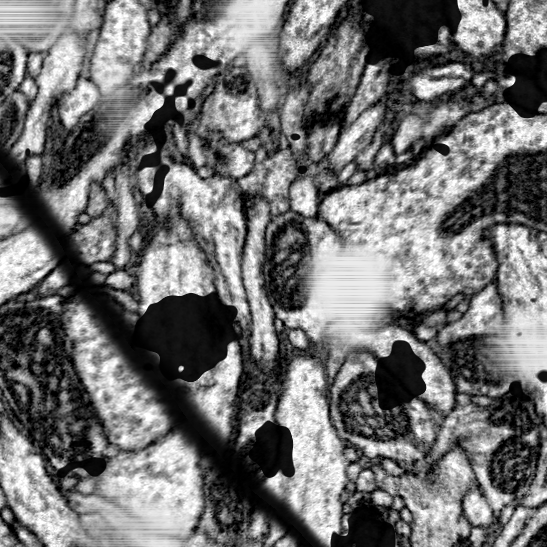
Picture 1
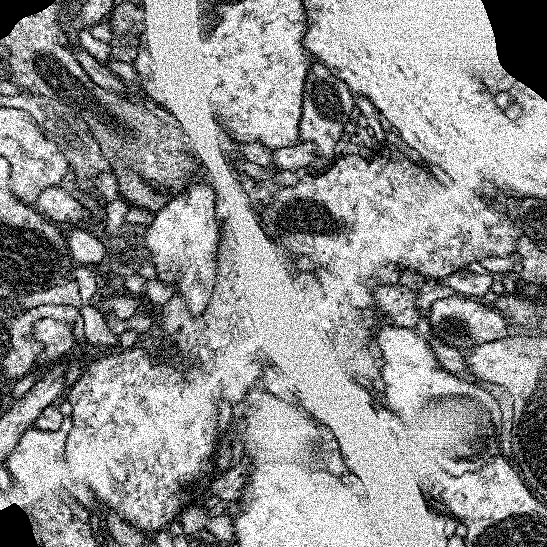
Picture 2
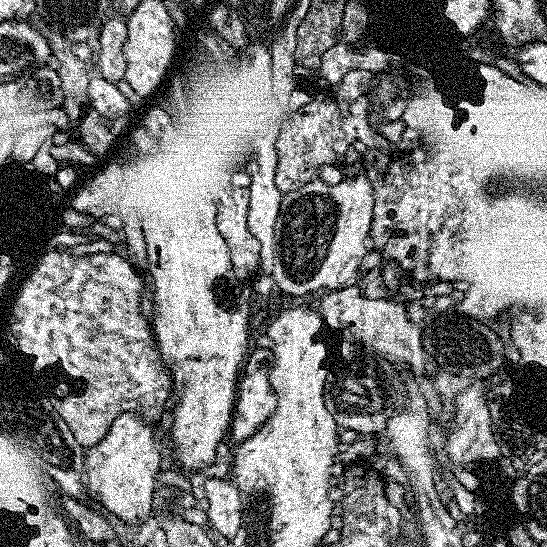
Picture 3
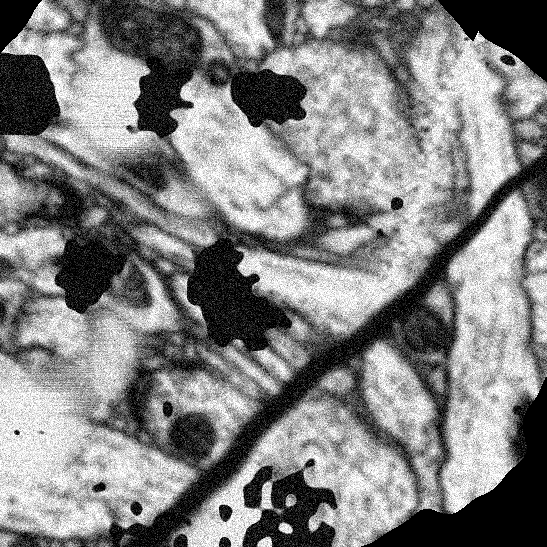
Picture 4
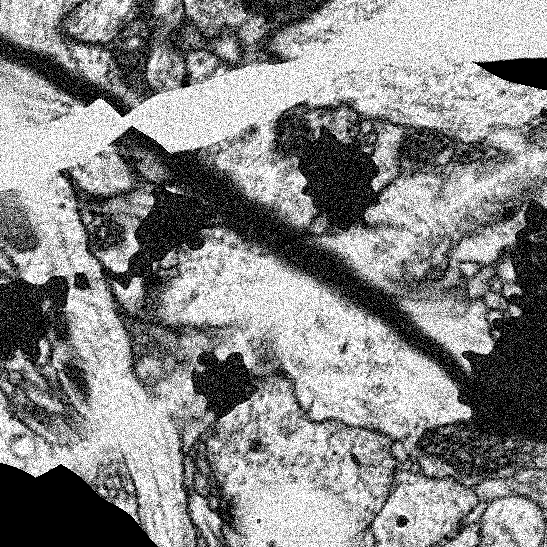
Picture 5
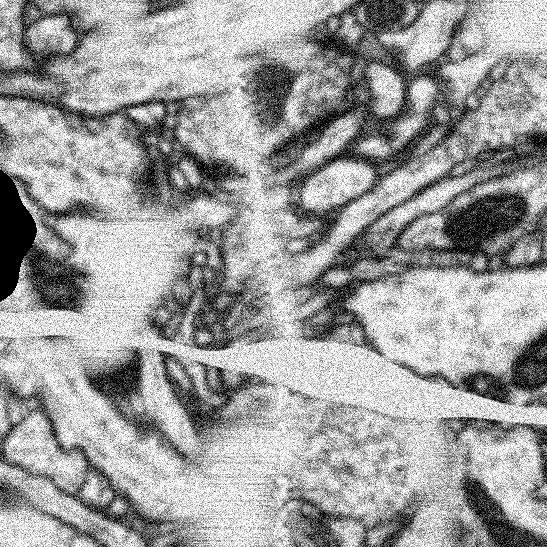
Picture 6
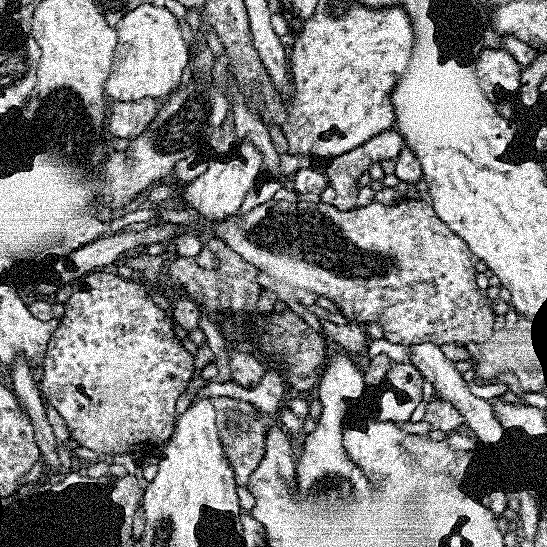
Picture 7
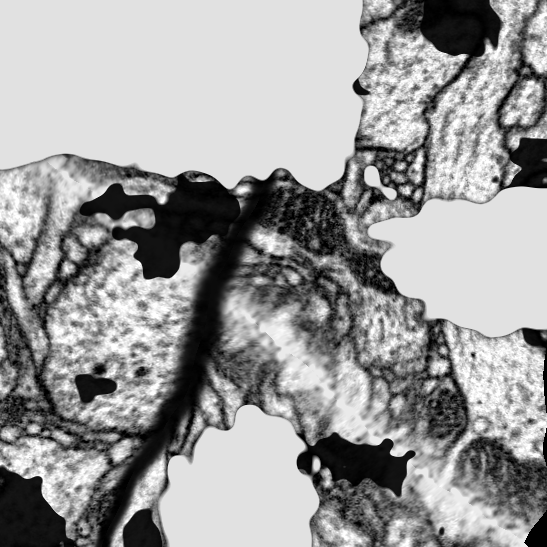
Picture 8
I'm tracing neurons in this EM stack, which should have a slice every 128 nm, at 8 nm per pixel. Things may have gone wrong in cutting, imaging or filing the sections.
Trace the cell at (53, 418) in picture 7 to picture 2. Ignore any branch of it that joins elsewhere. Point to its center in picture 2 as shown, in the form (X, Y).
(131, 540)

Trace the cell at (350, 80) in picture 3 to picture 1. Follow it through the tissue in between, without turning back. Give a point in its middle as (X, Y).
(359, 135)

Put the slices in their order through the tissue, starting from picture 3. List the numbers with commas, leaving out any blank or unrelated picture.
3, 1, 5, 4, 6, 8, 7, 2

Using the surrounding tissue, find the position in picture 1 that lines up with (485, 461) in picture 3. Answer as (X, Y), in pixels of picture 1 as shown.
(481, 499)

